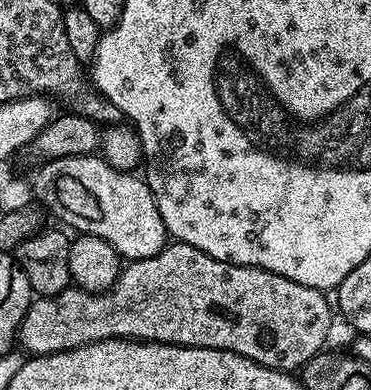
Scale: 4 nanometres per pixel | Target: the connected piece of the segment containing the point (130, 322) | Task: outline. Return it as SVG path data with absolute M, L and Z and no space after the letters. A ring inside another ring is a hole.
M169 243L164 246L162 251L158 251L158 255L150 255L150 259L128 261L121 268L116 282L109 289L104 290L103 293L91 293L85 289L69 287L53 297L37 296L26 311L26 315L20 324L18 345L25 354L33 357L45 357L51 353L61 353L62 351L70 351L78 347L86 347L90 343L123 337L129 341L153 341L154 343L166 343L167 345L189 345L190 347L202 347L203 349L225 349L271 369L296 371L327 346L324 344L327 343L328 332L332 329L332 309L328 306L328 301L324 297L327 296L319 289L306 287L302 283L294 283L282 275L274 275L265 269L255 269L253 265L226 263L222 259L214 259L210 255L206 255L206 251L198 251L198 247Z

